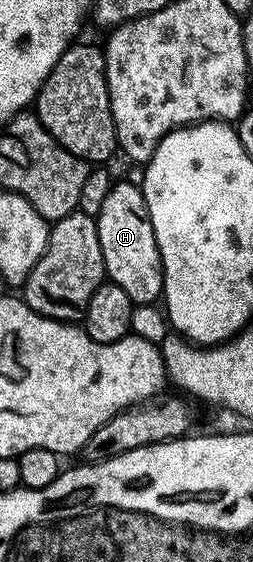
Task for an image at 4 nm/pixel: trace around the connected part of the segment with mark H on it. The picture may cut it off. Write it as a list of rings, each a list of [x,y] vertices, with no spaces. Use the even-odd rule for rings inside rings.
[[[113,182],[110,193],[106,193],[106,201],[102,201],[102,209],[94,218],[98,229],[98,245],[102,245],[105,276],[126,289],[126,297],[130,297],[133,304],[155,304],[164,290],[164,266],[160,264],[160,250],[146,209],[143,190],[137,184],[135,187],[132,183]]]

